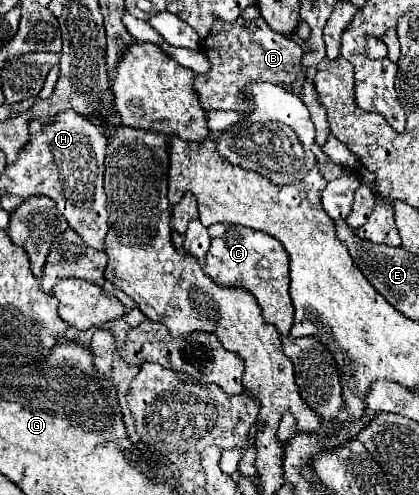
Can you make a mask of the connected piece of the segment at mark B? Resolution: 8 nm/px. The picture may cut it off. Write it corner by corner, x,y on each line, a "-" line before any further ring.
259,16
256,19
246,20
242,17
232,23
216,21
204,39
206,57
210,59
212,67
210,73
204,73
202,77
196,77
194,91
198,93
200,105
204,109
238,109
238,101
242,99
240,89
242,85
248,85
250,79
258,81
270,81
270,83
286,83
294,85
300,77
302,65
302,47
294,43
290,37
284,37
280,33
274,33
266,21

